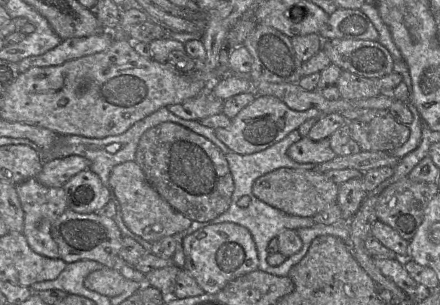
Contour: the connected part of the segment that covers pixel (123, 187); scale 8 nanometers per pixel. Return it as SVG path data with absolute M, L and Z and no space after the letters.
M128 161L115 166L111 171L109 183L120 202L122 217L126 226L149 243L165 236L173 236L191 225L190 219L174 210L157 193L135 161Z

